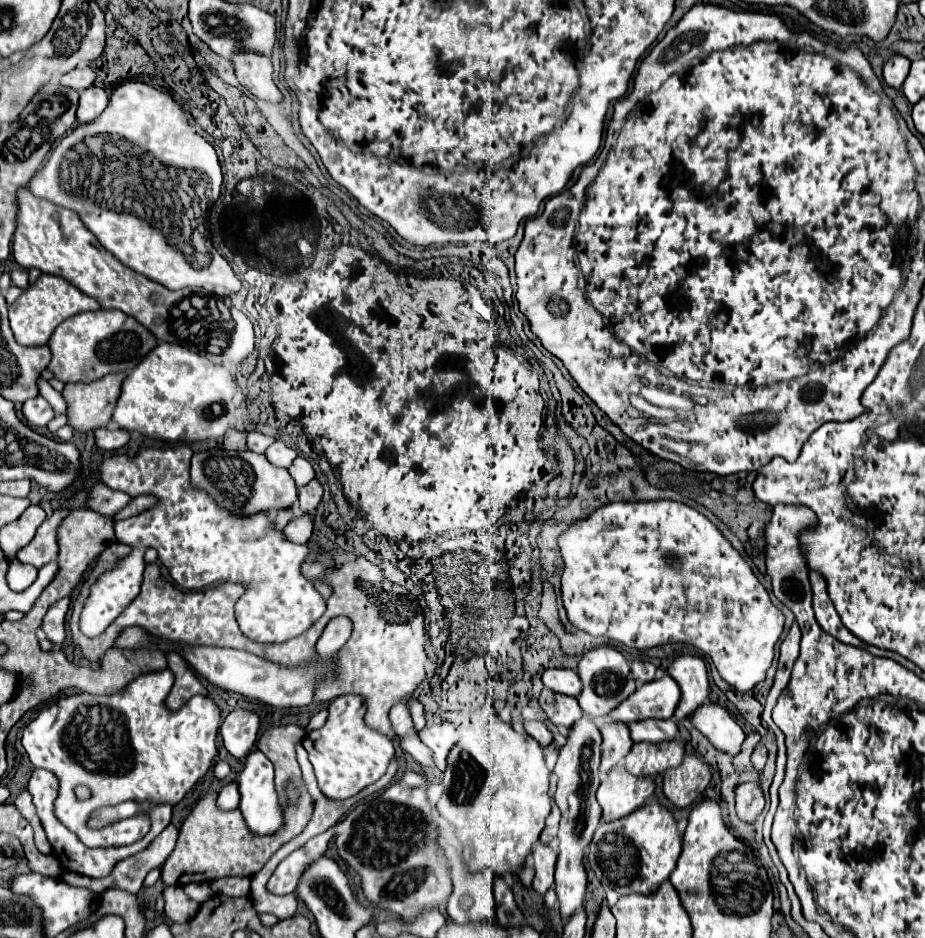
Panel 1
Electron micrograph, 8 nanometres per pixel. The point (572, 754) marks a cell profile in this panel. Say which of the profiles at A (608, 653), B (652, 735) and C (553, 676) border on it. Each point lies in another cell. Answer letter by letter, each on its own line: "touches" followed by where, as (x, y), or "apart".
A: touches (590, 717)
B: apart
C: apart

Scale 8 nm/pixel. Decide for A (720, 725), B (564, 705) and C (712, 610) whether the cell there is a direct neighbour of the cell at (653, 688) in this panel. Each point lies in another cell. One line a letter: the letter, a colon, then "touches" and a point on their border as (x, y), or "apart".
A: apart
B: apart
C: apart

